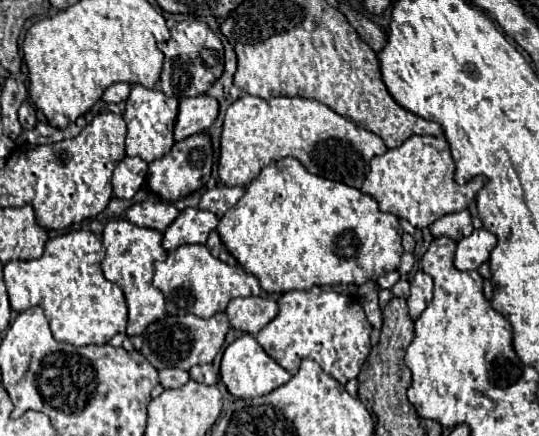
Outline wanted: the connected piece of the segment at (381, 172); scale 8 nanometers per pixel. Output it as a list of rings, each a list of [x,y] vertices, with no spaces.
[[[413,135],[401,147],[389,149],[385,155],[373,157],[371,171],[361,191],[371,195],[379,203],[379,209],[383,213],[403,217],[413,227],[423,229],[447,213],[467,209],[479,189],[487,183],[487,177],[475,177],[471,183],[461,187],[455,183],[453,175],[455,163],[447,141],[429,135]]]

